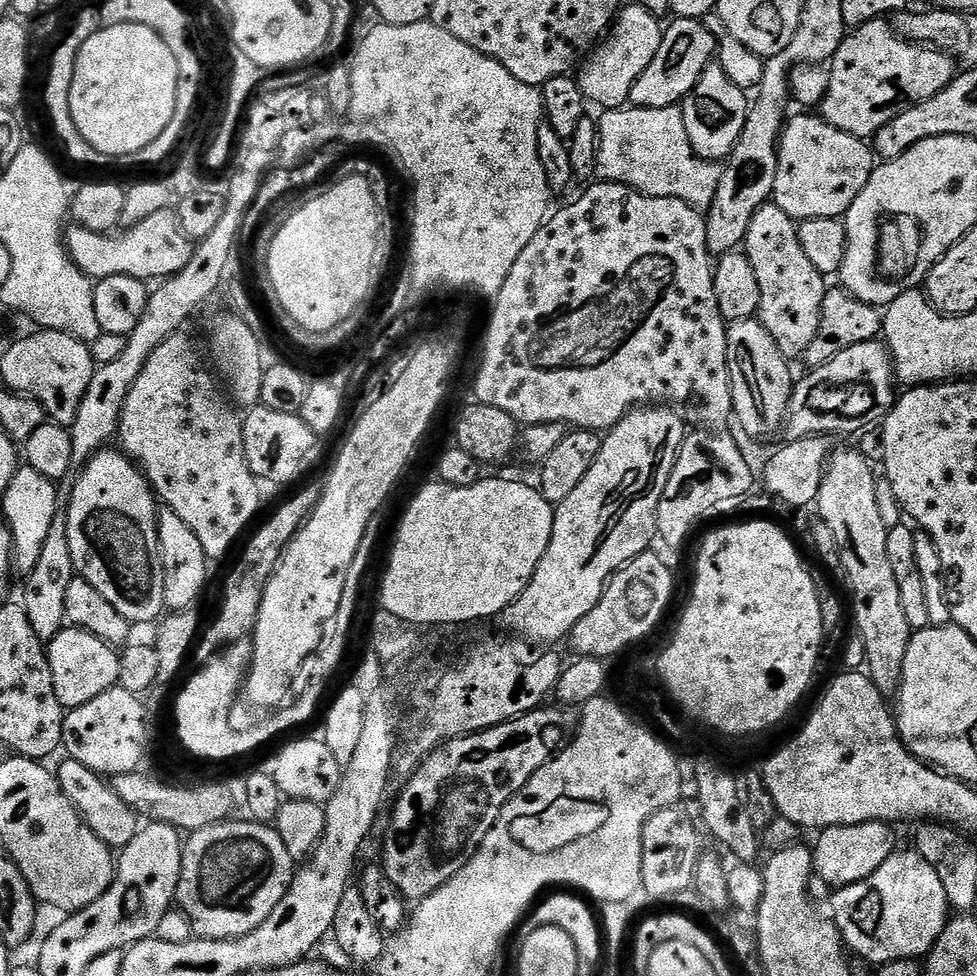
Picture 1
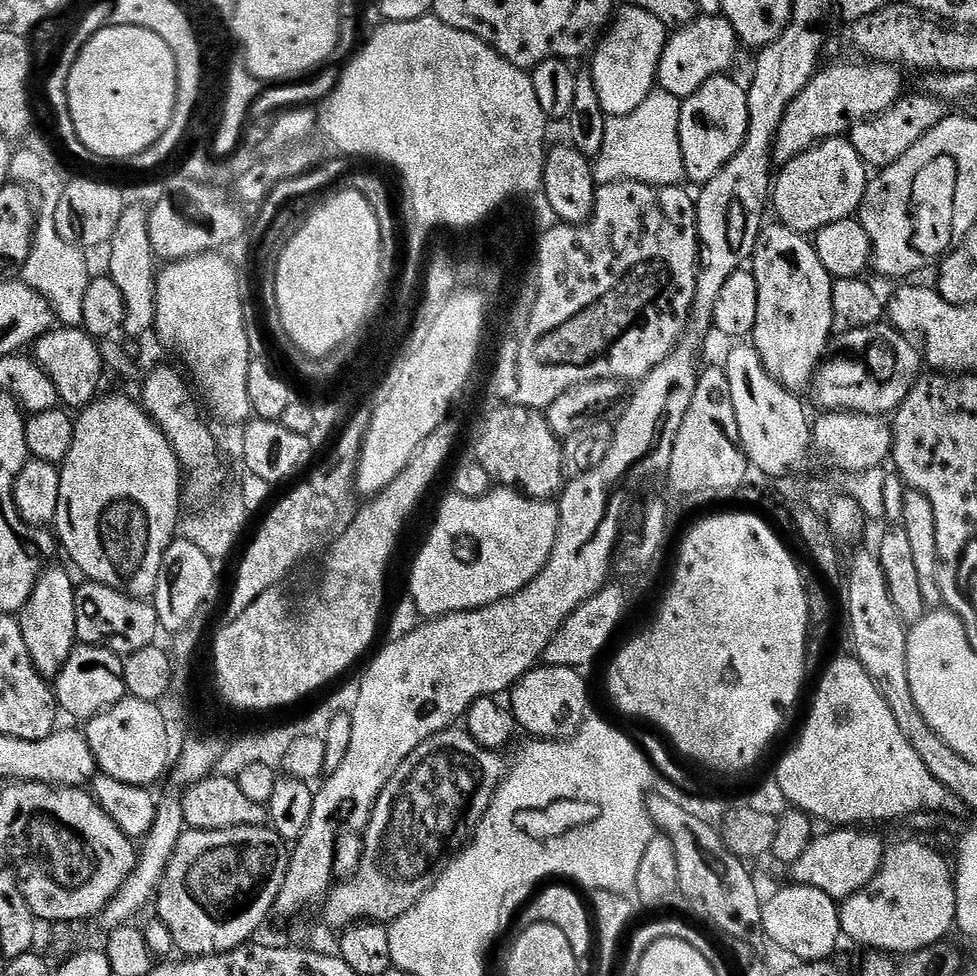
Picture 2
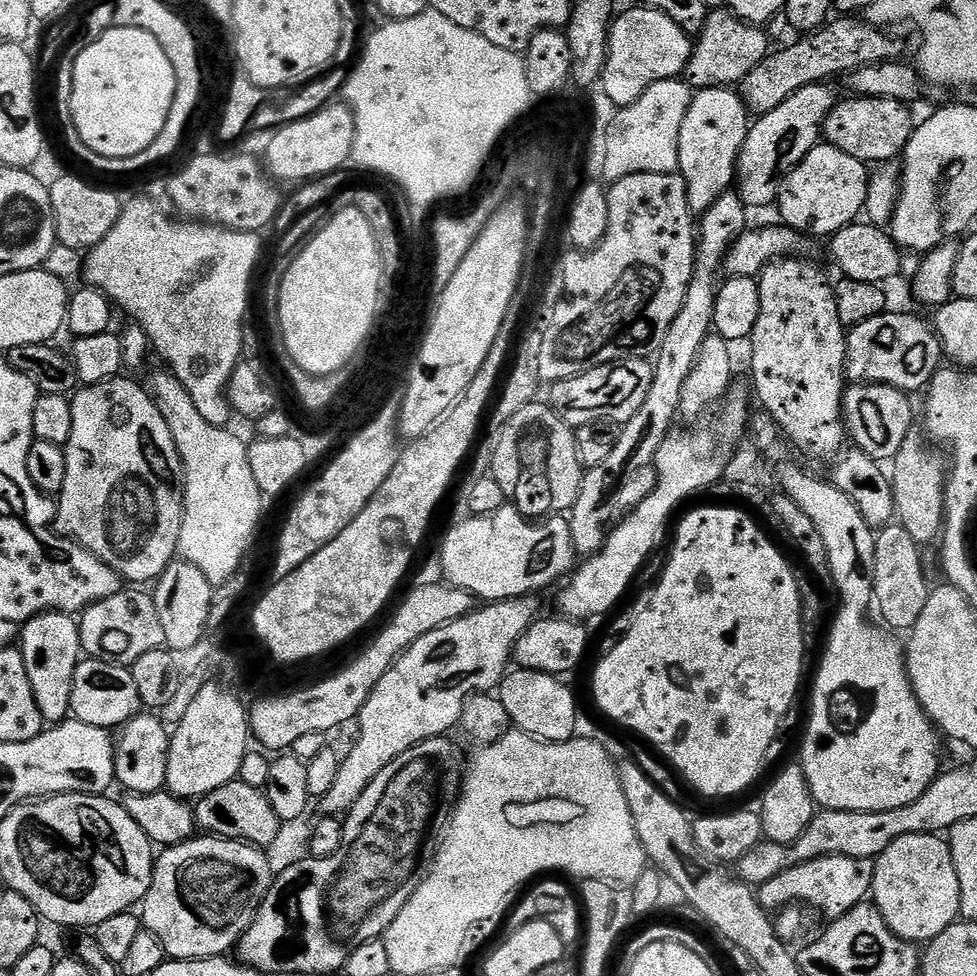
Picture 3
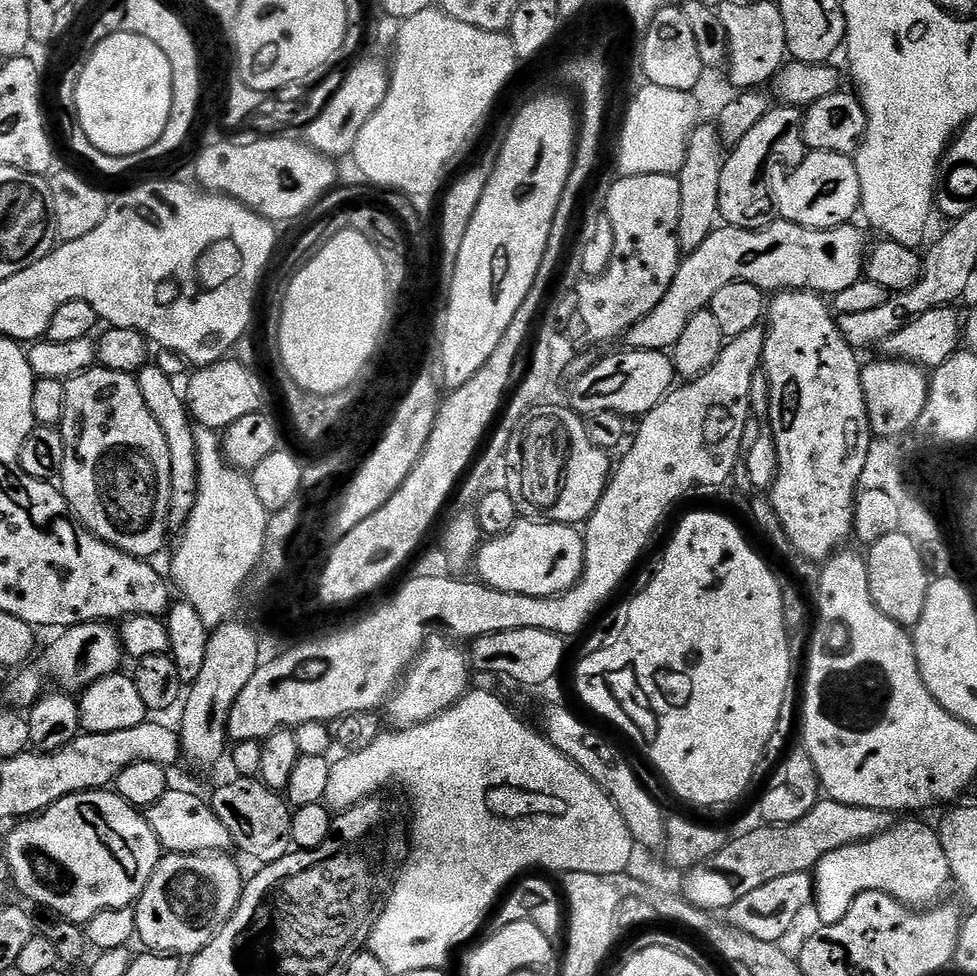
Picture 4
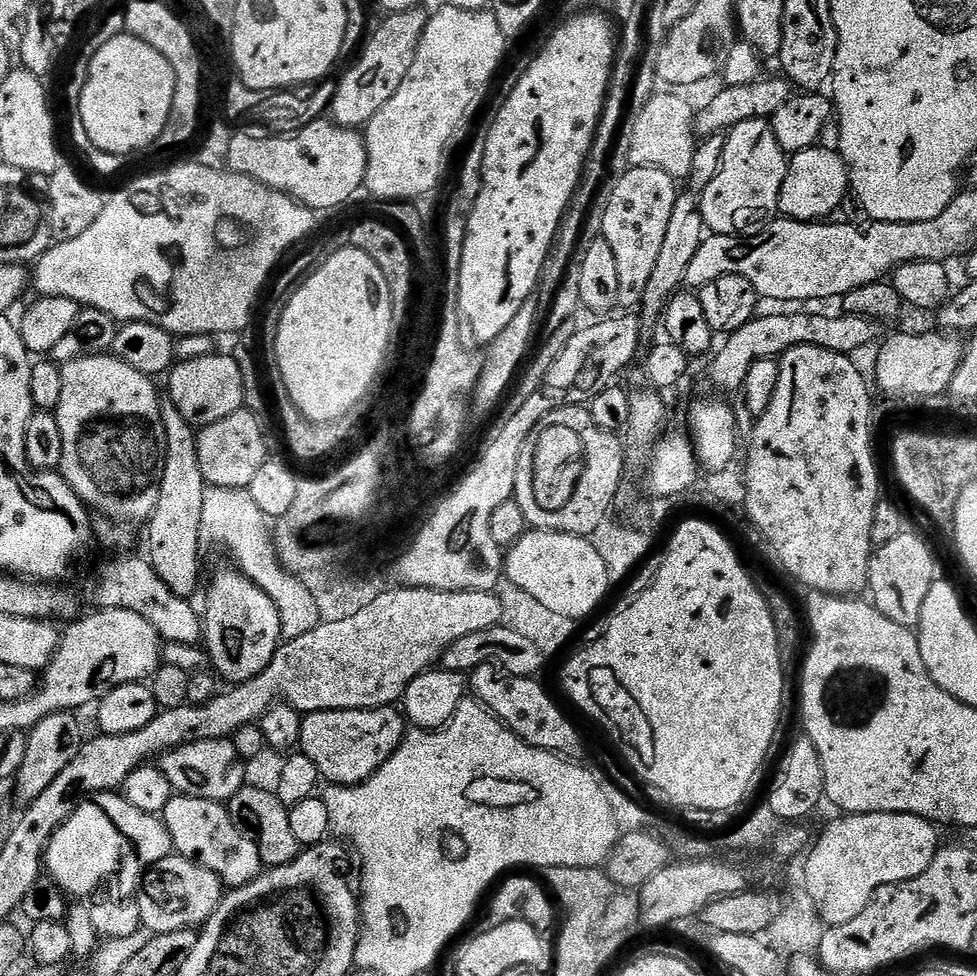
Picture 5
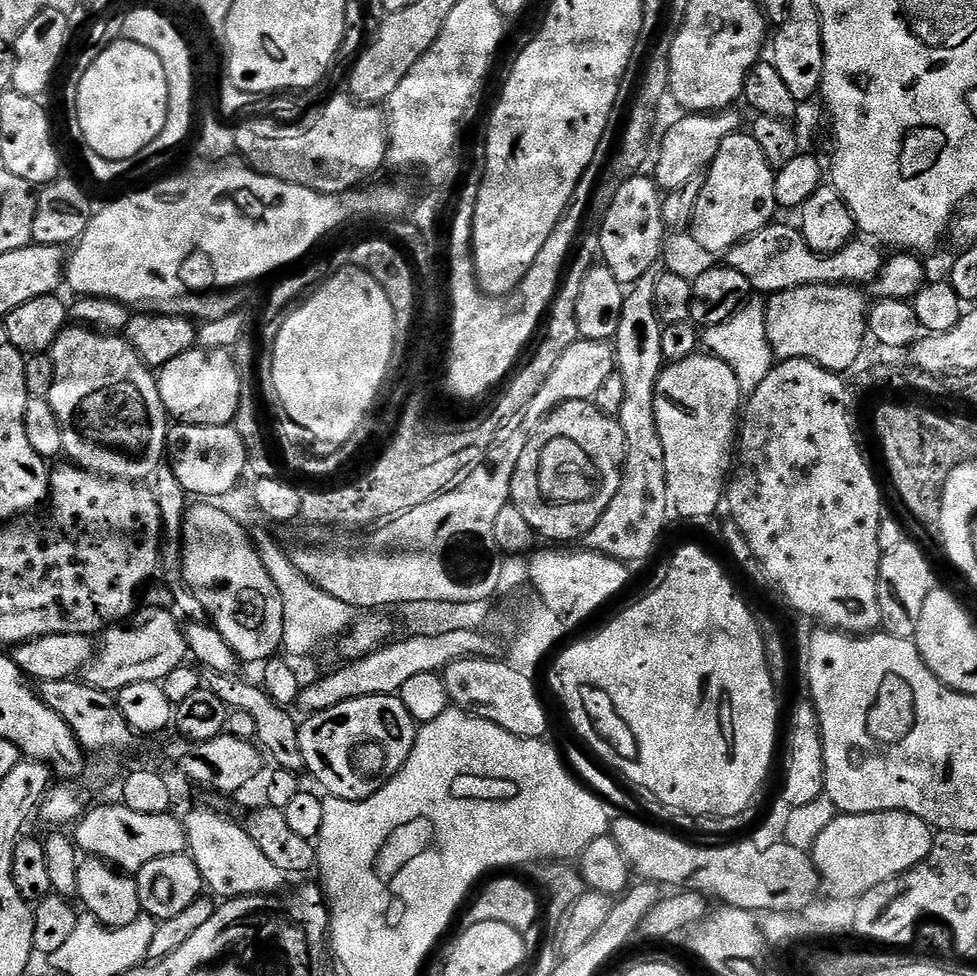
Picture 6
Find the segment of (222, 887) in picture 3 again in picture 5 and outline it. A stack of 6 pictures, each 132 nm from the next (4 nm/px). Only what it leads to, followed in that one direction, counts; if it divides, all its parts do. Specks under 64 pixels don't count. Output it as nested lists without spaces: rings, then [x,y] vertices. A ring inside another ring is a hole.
[[[175,854],[147,869],[140,893],[134,903],[140,911],[141,925],[152,934],[170,934],[178,930],[199,929],[214,914],[222,899],[222,885],[218,877],[202,866]]]

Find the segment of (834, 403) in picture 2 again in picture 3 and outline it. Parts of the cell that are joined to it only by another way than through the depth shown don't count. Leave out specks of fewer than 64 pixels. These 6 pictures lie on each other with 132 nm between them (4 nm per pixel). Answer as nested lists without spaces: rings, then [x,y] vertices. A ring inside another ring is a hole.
[[[886,310],[858,326],[847,329],[844,374],[849,381],[865,384],[885,384],[899,388],[905,394],[927,389],[932,375],[942,364],[940,340],[933,325],[904,312]]]

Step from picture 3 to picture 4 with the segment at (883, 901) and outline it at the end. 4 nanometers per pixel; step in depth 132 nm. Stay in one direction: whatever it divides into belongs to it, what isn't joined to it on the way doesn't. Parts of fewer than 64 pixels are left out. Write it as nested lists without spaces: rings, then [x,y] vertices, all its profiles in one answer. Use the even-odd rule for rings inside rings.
[[[908,818],[893,828],[870,838],[826,854],[814,869],[814,912],[821,925],[838,922],[850,910],[850,902],[863,892],[890,894],[909,906],[932,906],[941,899],[944,887],[952,880],[952,871],[942,850],[937,829]]]

